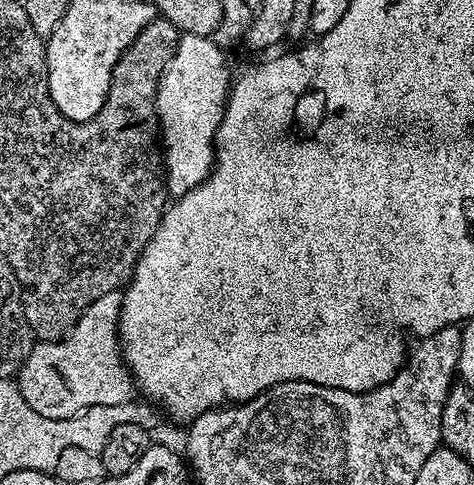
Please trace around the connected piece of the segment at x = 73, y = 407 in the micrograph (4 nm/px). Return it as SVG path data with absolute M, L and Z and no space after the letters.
M119 291L105 293L105 297L97 297L89 309L79 315L78 321L67 330L61 339L51 343L36 342L31 348L29 357L17 376L17 386L25 401L43 417L65 419L79 415L83 410L95 405L119 405L134 400L137 393L135 380L127 370L127 362L123 359L123 349L119 341L119 310L123 297Z

